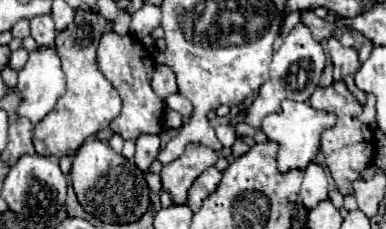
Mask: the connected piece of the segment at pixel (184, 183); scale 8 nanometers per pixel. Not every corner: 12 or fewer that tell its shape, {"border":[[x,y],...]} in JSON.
{"border":[[189,143],[163,165],[163,189],[185,203],[189,187],[209,167],[213,149]]}

